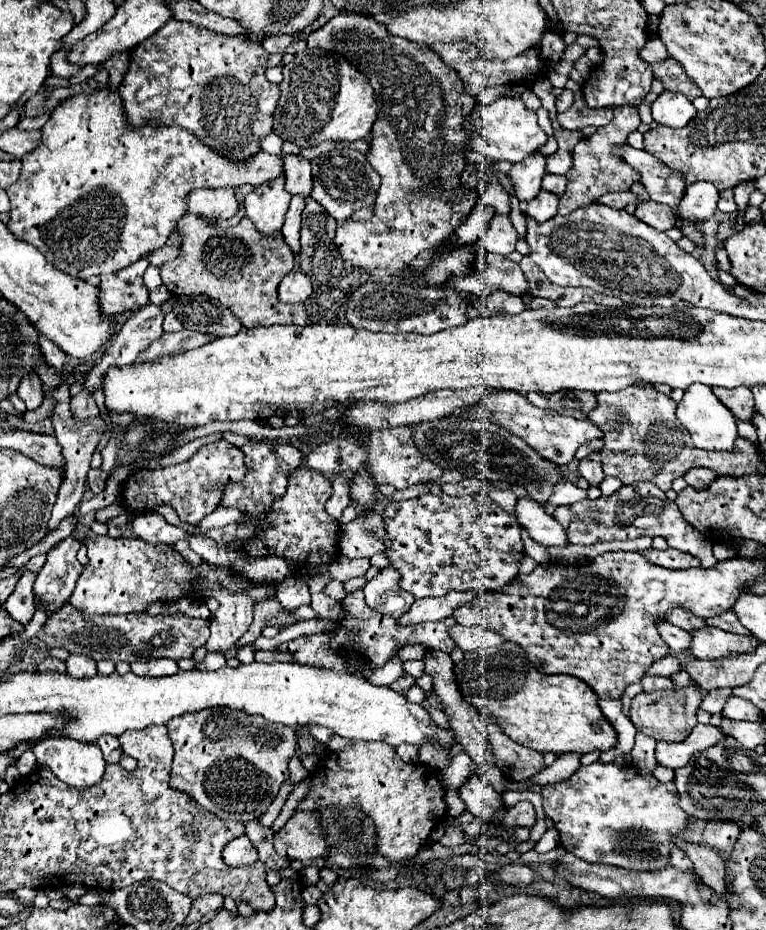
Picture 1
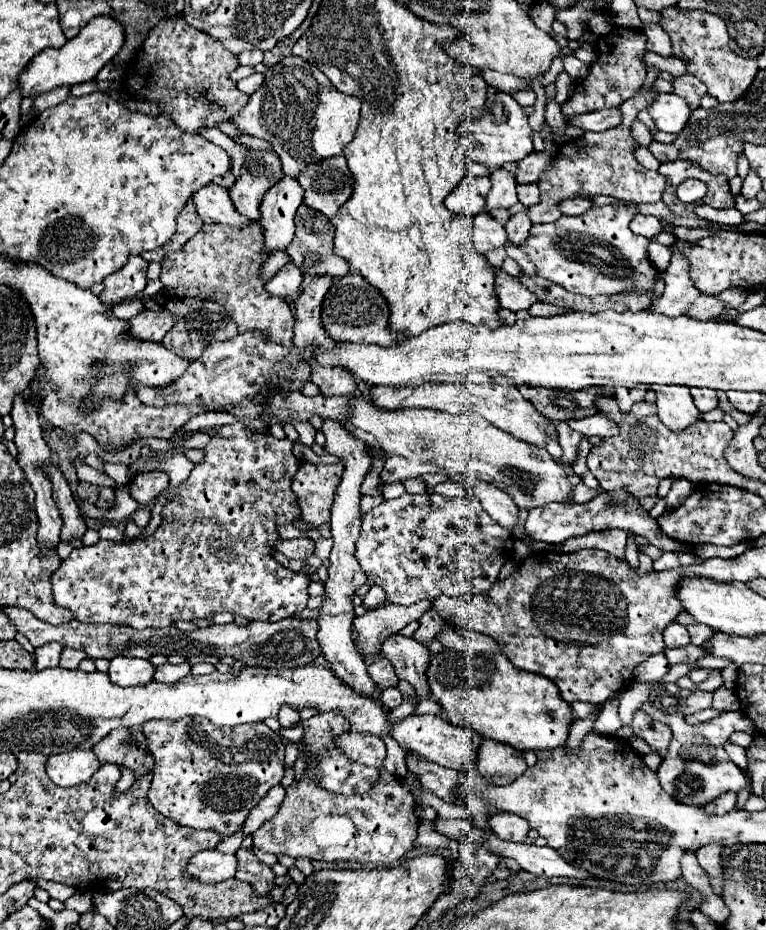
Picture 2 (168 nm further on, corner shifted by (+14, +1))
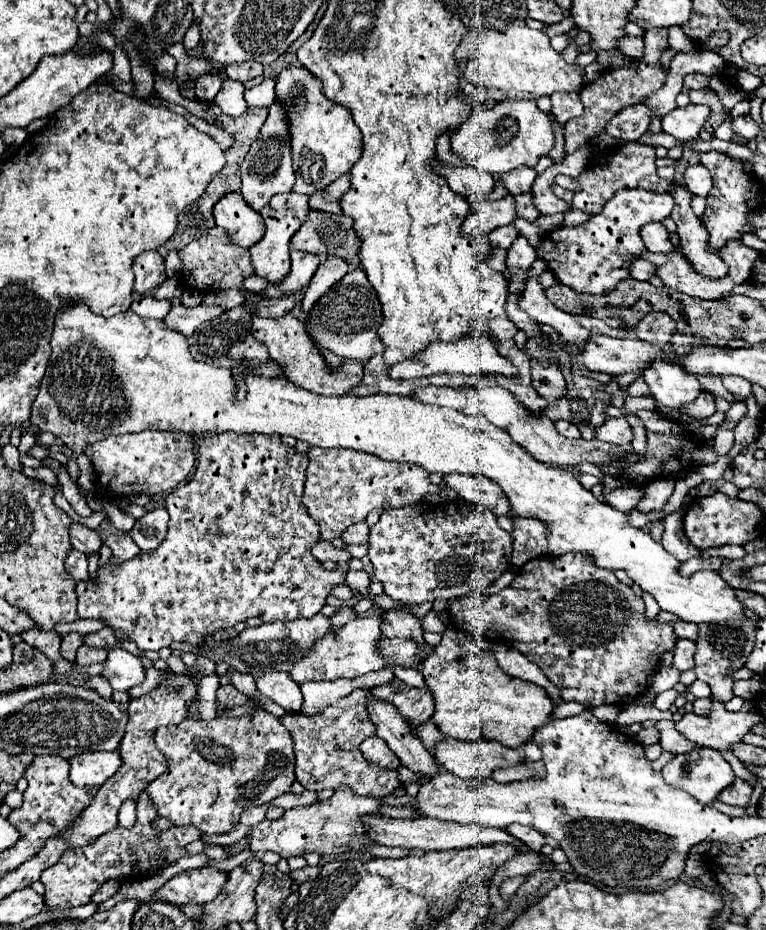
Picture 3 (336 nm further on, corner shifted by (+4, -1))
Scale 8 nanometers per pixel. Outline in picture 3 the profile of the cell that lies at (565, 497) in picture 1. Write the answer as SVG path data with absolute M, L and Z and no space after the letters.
M622 486L618 490L608 490L604 488L604 496L610 502L610 506L614 506L616 510L622 512L630 512L638 506L638 502L644 498L644 488L634 488L634 486Z

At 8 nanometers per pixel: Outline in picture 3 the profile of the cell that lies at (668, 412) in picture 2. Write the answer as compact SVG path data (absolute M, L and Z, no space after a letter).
M656 360L646 368L644 380L650 386L652 396L668 408L680 410L680 406L690 404L700 394L700 384L696 376L682 372L678 364L670 364L670 360Z

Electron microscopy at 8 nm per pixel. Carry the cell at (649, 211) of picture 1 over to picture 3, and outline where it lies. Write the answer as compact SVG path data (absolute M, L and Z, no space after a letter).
M650 222L650 224L642 226L640 234L642 234L646 250L650 250L650 252L664 252L664 254L674 252L672 242L668 240L668 232L666 232L666 228L660 222Z

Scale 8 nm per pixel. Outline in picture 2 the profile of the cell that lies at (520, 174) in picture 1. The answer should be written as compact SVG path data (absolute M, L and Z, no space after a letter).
M504 168L500 170L492 170L490 172L490 180L492 180L492 190L486 196L486 208L510 208L518 202L516 198L516 176L514 172L508 172Z

